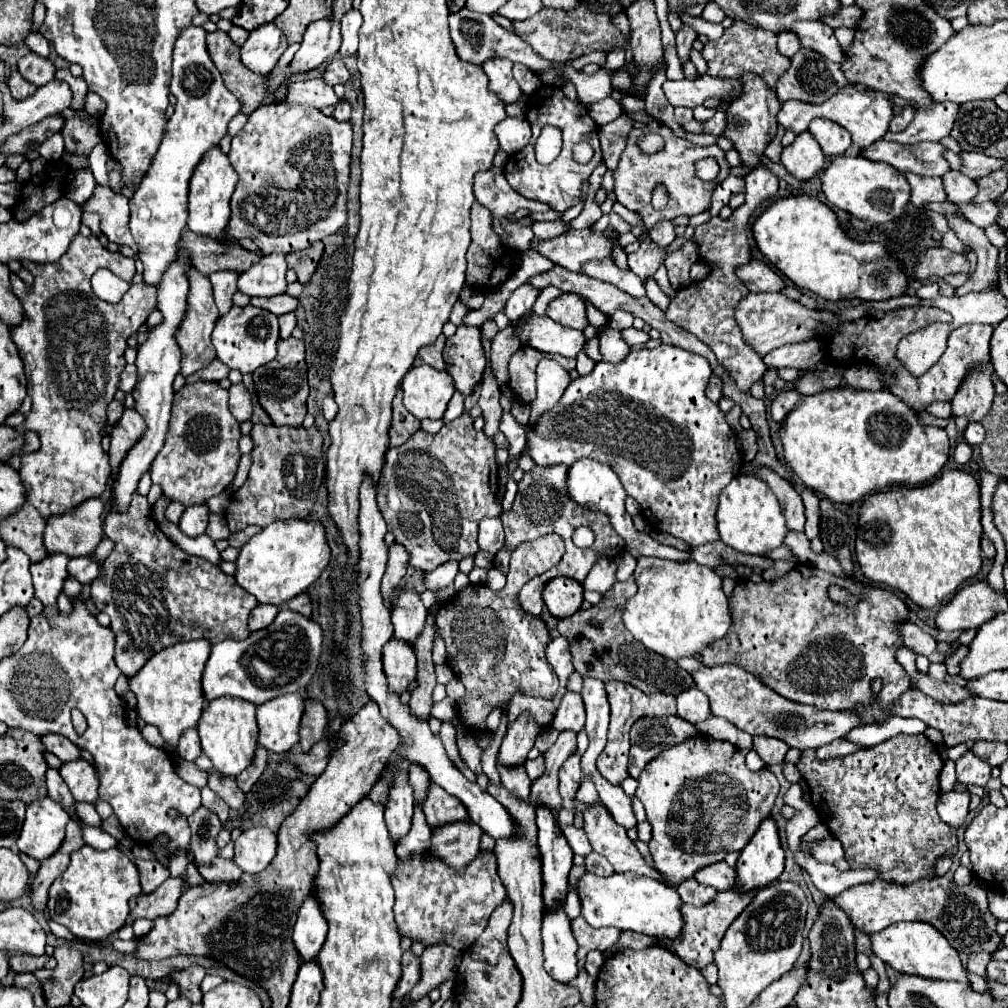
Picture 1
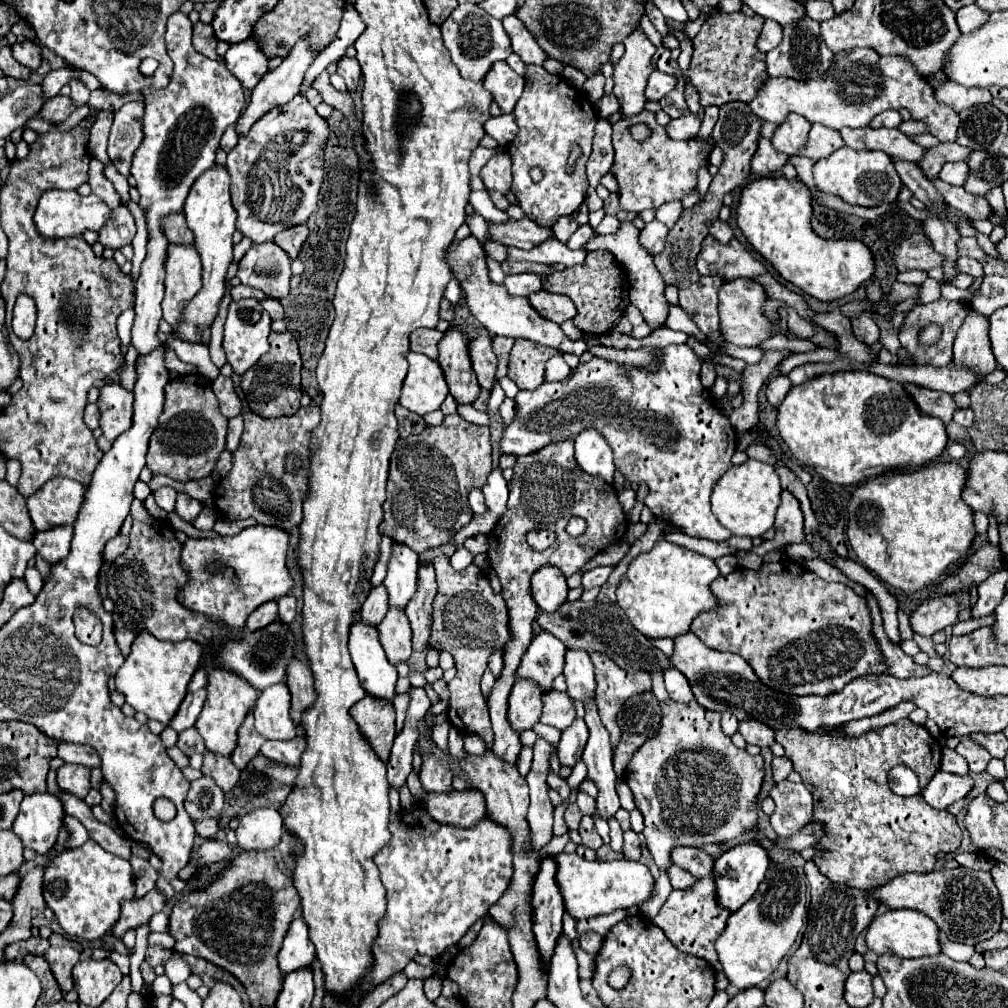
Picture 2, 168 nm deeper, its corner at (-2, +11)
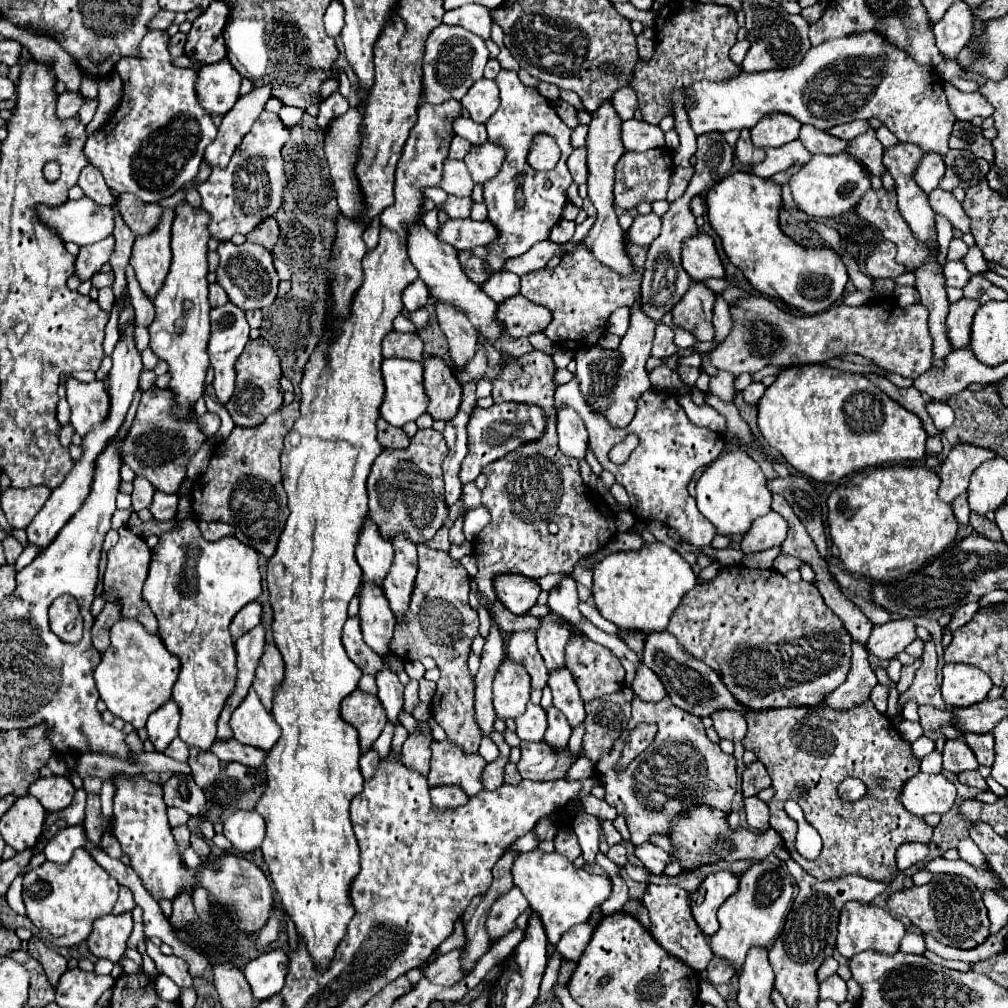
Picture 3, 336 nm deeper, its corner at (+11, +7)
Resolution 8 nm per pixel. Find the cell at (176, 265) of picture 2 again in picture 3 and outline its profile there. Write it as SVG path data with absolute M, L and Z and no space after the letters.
M166 208L162 224L150 236L138 236L132 248L130 266L136 272L136 280L140 282L144 294L154 300L160 288L164 286L166 274L172 264L172 248L170 248L170 224L174 218L174 208Z

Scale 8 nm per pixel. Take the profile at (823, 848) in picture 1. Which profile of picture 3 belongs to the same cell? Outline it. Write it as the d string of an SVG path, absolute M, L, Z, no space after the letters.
M692 808L690 812L686 812L686 816L674 820L674 832L670 840L676 846L674 858L682 862L686 872L716 860L740 860L740 858L764 860L778 846L782 846L782 838L774 828L768 828L766 832L750 832L746 828L732 832L728 828L726 816L722 816L722 812L714 812L712 808Z

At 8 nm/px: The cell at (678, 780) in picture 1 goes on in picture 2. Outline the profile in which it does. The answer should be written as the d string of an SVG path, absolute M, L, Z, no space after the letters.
M659 702L659 732L631 756L625 768L625 782L633 792L635 808L645 820L645 842L661 870L655 892L639 910L653 918L673 890L665 868L671 866L673 846L701 846L727 842L743 836L757 824L757 794L763 782L763 758L733 746L721 730L721 714L701 708L697 702Z

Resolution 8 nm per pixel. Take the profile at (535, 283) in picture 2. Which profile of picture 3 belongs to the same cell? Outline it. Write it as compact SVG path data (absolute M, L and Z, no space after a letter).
M500 270L496 272L484 286L482 290L492 298L496 300L498 304L504 302L506 298L512 298L520 292L520 276L508 272L508 270Z

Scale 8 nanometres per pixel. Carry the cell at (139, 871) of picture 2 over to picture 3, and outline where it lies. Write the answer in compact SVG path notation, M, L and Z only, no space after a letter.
M120 886L120 896L118 902L114 906L114 914L122 914L122 912L130 912L134 908L134 894L130 888Z

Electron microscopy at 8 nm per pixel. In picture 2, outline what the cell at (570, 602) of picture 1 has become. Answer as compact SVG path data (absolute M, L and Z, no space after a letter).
M543 566L531 578L531 598L545 612L555 612L567 600L565 576L551 566Z

